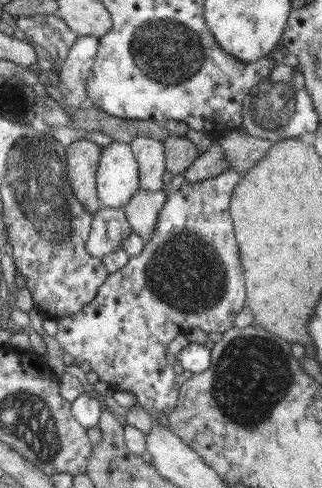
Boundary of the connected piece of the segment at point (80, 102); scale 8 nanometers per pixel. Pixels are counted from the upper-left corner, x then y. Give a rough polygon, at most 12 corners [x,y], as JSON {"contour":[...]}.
{"contour":[[78,37],[58,66],[68,107],[92,106],[86,93],[100,38]]}

